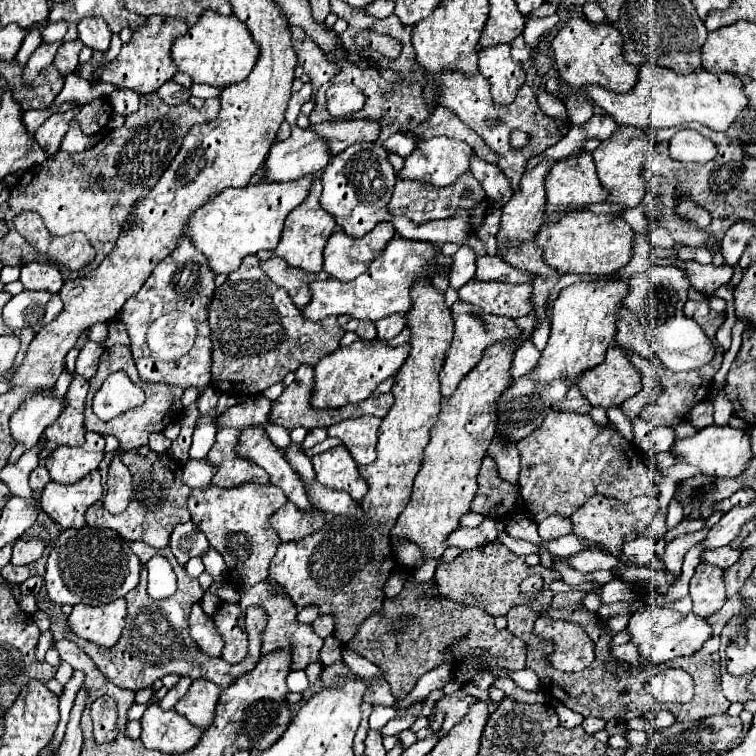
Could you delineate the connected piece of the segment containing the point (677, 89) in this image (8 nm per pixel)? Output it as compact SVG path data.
M641 65L637 87L633 87L633 91L625 95L607 91L603 87L585 87L585 93L607 115L611 115L615 123L643 127L643 129L683 127L685 123L697 121L713 131L727 131L727 127L749 105L743 93L743 83L735 75L709 73L703 69L687 75L679 75L659 65Z

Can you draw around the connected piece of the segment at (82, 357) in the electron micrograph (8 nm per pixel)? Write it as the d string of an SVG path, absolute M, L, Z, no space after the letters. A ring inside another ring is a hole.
M87 341L85 347L79 353L75 373L81 375L81 377L85 377L85 379L91 379L97 373L97 363L99 363L99 357L101 357L103 351L105 351L103 345L99 345L95 341Z

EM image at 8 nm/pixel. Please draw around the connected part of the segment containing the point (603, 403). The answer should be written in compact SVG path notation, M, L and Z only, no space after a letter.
M611 347L599 367L583 373L579 389L593 407L619 407L625 399L641 391L641 375L621 349Z

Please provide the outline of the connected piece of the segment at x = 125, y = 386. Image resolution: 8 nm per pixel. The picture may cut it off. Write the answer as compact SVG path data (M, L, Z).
M119 371L109 375L103 387L97 391L93 399L93 413L101 421L109 421L117 415L123 415L129 409L139 407L143 401L143 391L125 373Z

